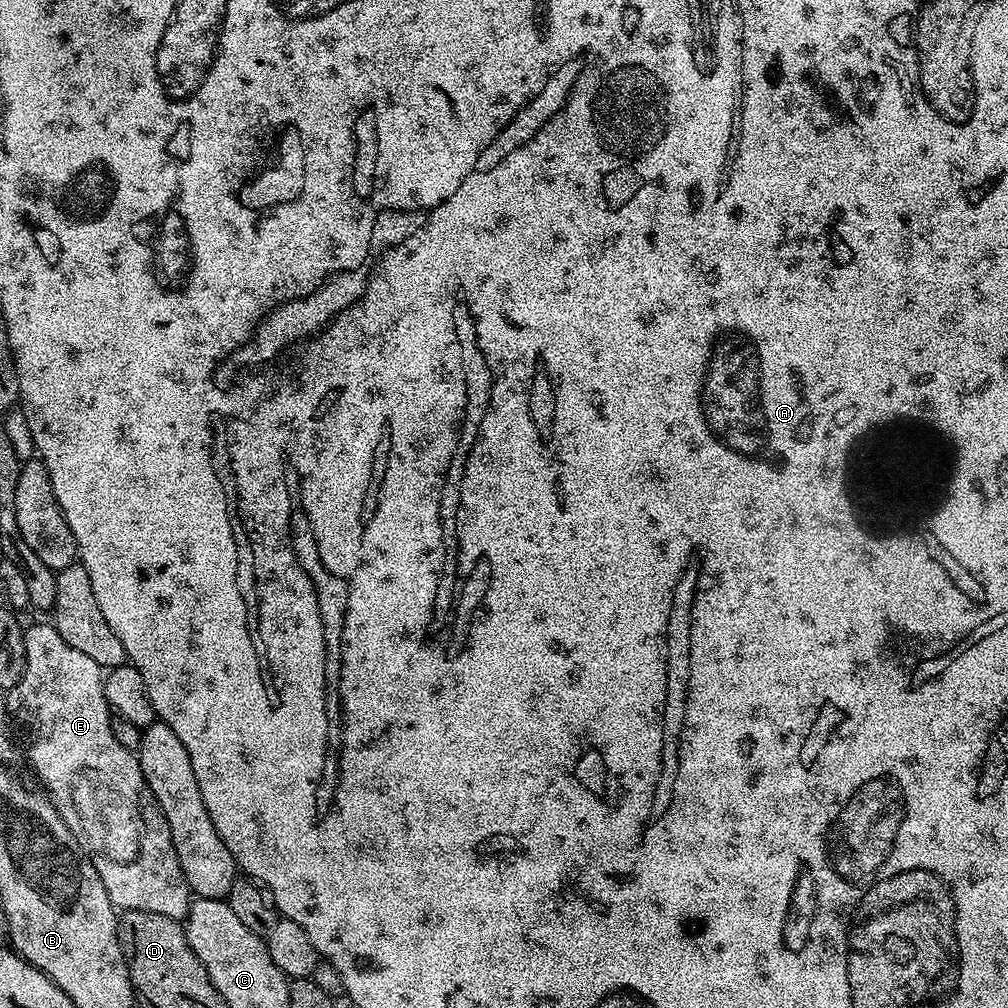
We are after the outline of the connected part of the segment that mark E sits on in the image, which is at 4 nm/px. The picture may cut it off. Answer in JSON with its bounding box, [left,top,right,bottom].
[18,622,190,921]

